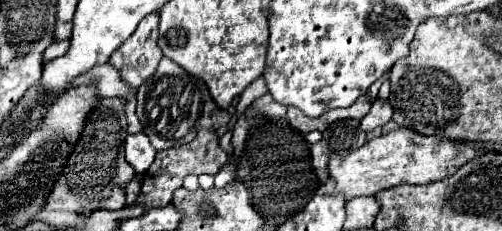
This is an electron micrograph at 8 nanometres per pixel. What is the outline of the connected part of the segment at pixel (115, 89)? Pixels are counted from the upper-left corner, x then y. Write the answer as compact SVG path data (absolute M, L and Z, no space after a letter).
M104 63L102 67L94 67L94 71L90 71L92 75L86 77L86 75L80 75L76 79L76 83L90 83L90 79L98 79L98 89L104 97L120 97L124 99L126 103L126 121L128 121L128 133L140 133L142 131L142 125L140 121L136 119L136 89L130 87L120 71L116 67L112 67L110 63Z

